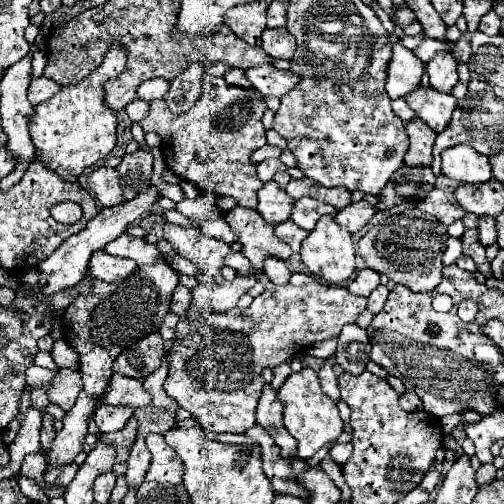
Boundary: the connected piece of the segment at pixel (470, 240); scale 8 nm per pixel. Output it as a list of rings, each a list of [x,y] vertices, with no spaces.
[[[470,228],[470,230],[464,232],[464,236],[462,236],[462,246],[464,246],[464,254],[470,256],[470,258],[476,262],[480,274],[490,276],[490,274],[492,274],[490,262],[486,260],[486,254],[484,254],[486,248],[480,244],[480,238],[478,238],[476,228]]]

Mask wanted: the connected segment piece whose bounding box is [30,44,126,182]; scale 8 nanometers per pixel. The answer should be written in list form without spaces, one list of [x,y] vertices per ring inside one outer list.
[[[112,46],[110,52],[106,54],[104,62],[100,68],[96,68],[92,74],[88,74],[84,80],[80,80],[80,84],[76,86],[64,86],[62,92],[58,92],[56,96],[48,98],[46,102],[36,106],[36,114],[32,116],[32,124],[30,124],[30,136],[32,142],[36,146],[36,156],[42,164],[48,166],[48,170],[56,172],[58,176],[62,176],[62,180],[66,182],[76,182],[78,176],[94,166],[98,160],[106,158],[106,154],[110,154],[116,146],[116,116],[112,114],[112,110],[108,110],[104,106],[104,84],[112,78],[118,78],[120,72],[124,70],[126,64],[126,52],[122,50],[122,46]]]

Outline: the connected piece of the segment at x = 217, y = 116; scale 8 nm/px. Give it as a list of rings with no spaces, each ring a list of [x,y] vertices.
[[[218,86],[218,90],[208,90],[204,96],[186,112],[186,114],[172,114],[166,106],[166,102],[150,102],[150,114],[140,122],[144,132],[156,132],[162,136],[162,154],[166,160],[166,166],[178,174],[180,178],[192,182],[202,194],[212,194],[216,198],[230,196],[238,202],[238,206],[244,208],[256,208],[256,192],[262,186],[258,174],[256,174],[256,162],[252,162],[250,154],[266,144],[264,126],[262,126],[262,114],[266,110],[264,96],[256,90],[246,90],[238,86]]]

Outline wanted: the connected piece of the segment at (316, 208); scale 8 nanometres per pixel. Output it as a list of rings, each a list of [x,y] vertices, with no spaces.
[[[300,198],[296,200],[294,204],[294,212],[292,212],[292,220],[304,228],[304,230],[312,230],[316,226],[316,222],[320,220],[320,216],[336,216],[336,208],[320,202],[320,200],[314,200],[314,198]]]

